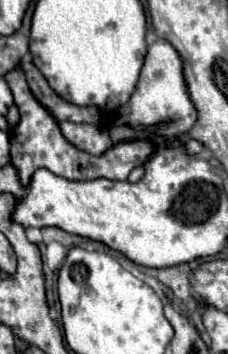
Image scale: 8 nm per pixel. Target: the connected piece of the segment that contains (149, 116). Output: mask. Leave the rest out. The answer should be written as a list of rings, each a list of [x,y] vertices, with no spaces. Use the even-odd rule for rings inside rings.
[[[159,38],[157,42],[153,42],[149,46],[137,90],[131,96],[129,104],[125,104],[119,110],[119,114],[121,114],[121,118],[117,116],[115,124],[131,124],[135,128],[149,128],[163,136],[183,134],[183,132],[191,130],[191,126],[195,124],[197,110],[187,92],[187,82],[183,76],[183,60],[181,60],[179,52],[167,40]]]

